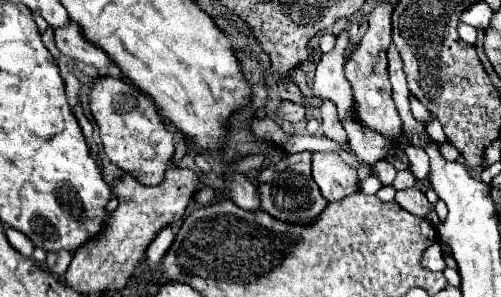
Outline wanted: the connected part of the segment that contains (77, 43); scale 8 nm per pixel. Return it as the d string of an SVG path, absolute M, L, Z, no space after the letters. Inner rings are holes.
M70 24L66 28L56 30L54 40L56 40L58 50L64 56L72 58L72 60L90 64L90 66L94 66L98 70L104 70L104 68L108 68L112 64L110 58L106 56L106 52L102 52L98 46L92 46L86 40L86 36L82 34L82 30L80 30L78 24Z

